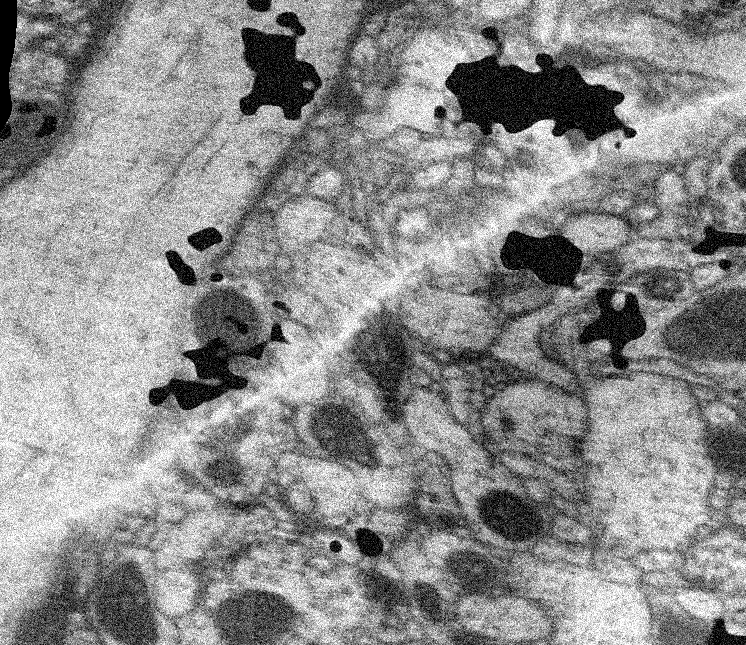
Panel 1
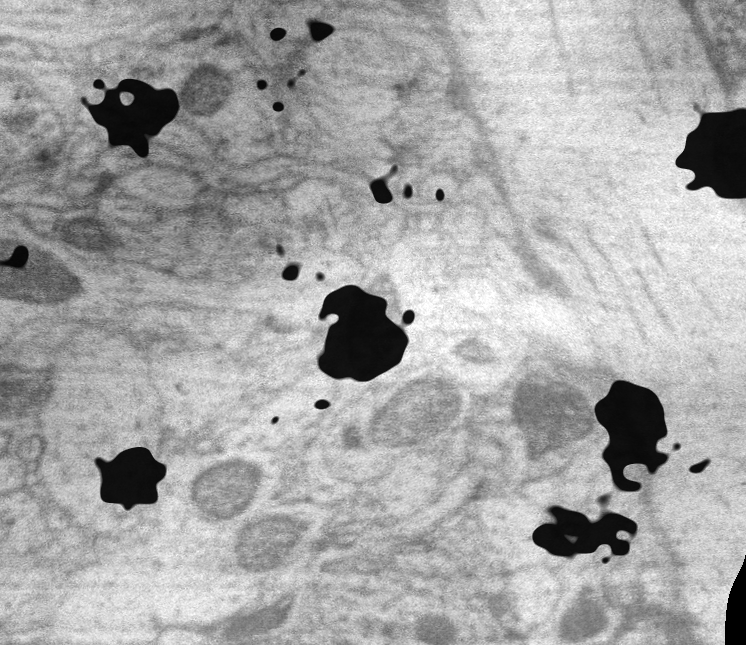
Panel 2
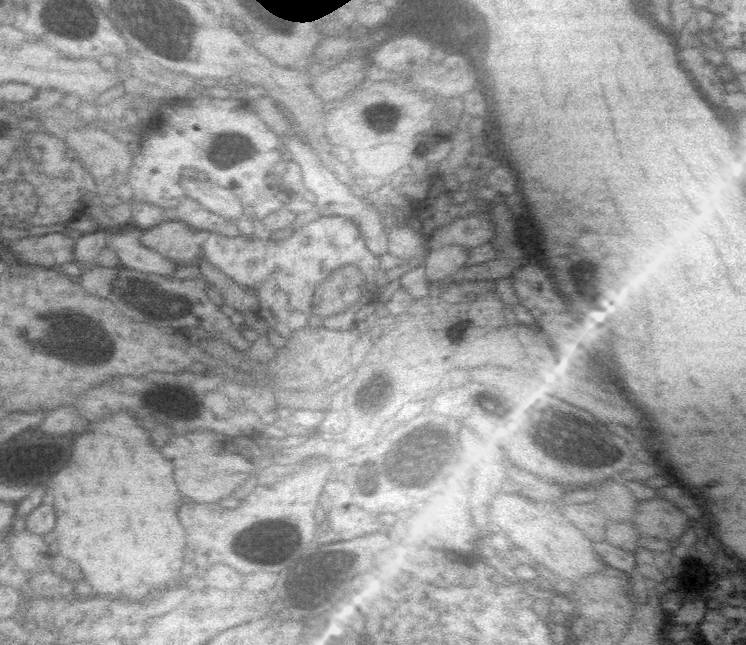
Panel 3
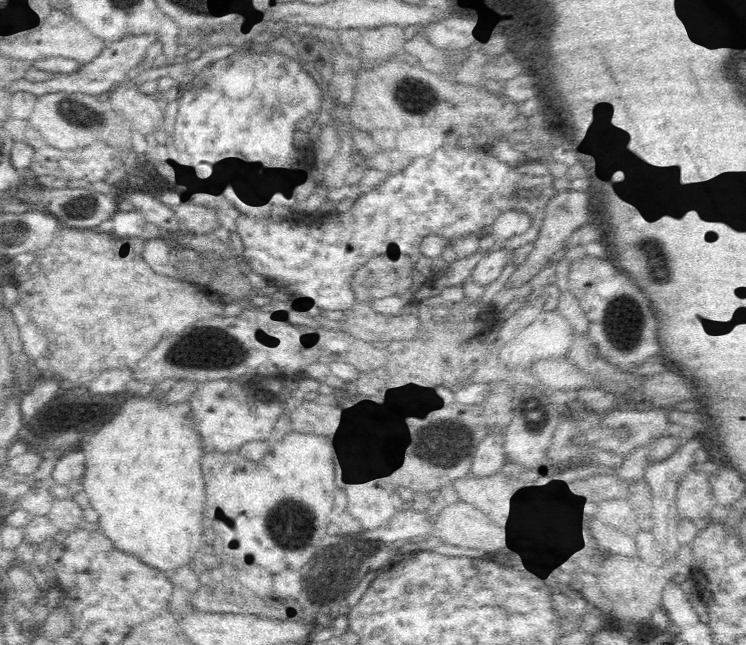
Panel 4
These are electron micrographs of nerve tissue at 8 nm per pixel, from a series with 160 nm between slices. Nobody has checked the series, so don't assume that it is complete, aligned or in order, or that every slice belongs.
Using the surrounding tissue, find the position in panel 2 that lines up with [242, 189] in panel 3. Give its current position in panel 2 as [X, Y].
[228, 132]

